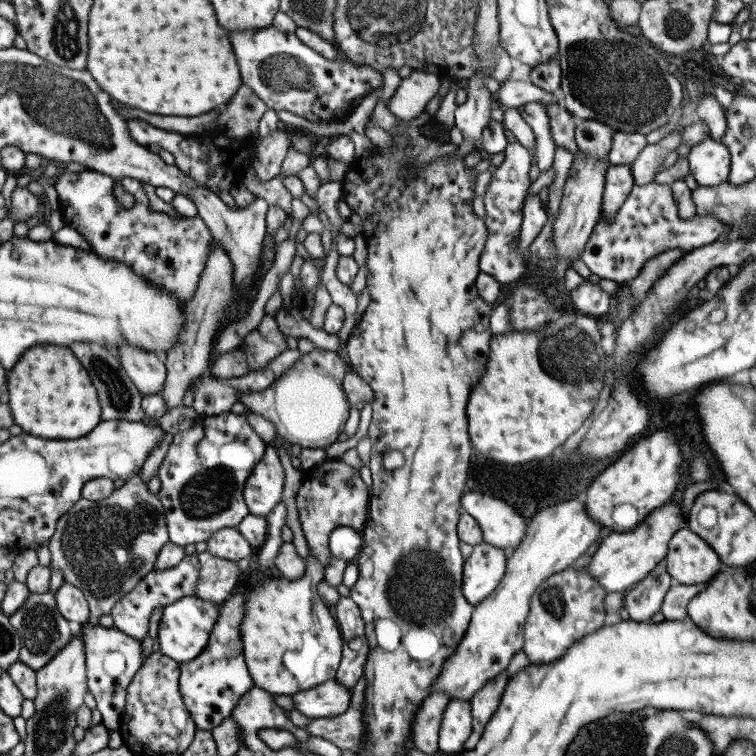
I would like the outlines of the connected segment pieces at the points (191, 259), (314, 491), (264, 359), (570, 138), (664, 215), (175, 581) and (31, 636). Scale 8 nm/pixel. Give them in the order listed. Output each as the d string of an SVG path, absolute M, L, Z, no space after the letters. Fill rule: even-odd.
M89 170L75 173L65 171L52 182L58 196L58 210L64 220L64 225L78 232L99 258L114 260L132 268L135 275L151 282L153 287L173 293L179 302L187 302L193 298L193 292L197 291L201 271L206 267L210 240L212 240L209 229L197 215L175 219L167 213L151 210L141 183L131 177L111 178L100 172ZM115 185L119 185L133 197L132 205L128 209L124 209L113 196Z
M339 458L323 463L304 472L296 492L296 510L308 552L319 563L327 562L328 536L337 527L349 527L361 533L368 519L369 488L360 479L358 469L345 464Z
M264 315L255 330L248 332L242 343L250 370L263 368L286 349L285 336L279 331L275 316Z
M557 103L547 104L546 107L548 129L554 146L560 146L574 155L578 151L574 141L575 118L565 109L561 109Z
M651 181L643 186L632 185L613 220L604 220L602 216L599 218L578 258L591 274L621 285L637 277L645 261L664 250L679 248L689 252L715 240L732 236L734 232L728 224L711 215L695 215L689 220L683 219L678 215L669 186Z
M195 552L185 555L173 568L153 569L148 572L111 607L112 627L141 642L147 634L147 624L149 624L149 616L151 616L153 608L162 608L173 604L184 596L194 596L198 574L199 564Z
M30 593L25 602L8 616L10 625L20 638L18 661L37 671L45 666L70 641L72 637L69 621L57 610L53 593Z

